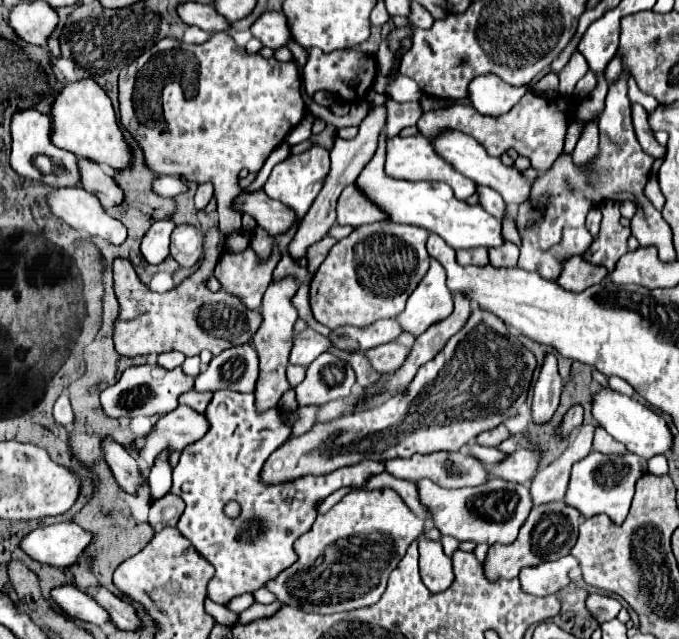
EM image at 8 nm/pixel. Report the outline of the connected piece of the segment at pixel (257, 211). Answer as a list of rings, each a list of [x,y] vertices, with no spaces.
[[[263,191],[241,193],[235,201],[235,209],[239,213],[253,215],[257,225],[271,235],[283,235],[297,225],[295,211],[275,199],[269,199]]]

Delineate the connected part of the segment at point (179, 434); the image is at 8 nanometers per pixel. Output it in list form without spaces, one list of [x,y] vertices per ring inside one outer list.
[[[179,405],[171,413],[163,415],[155,429],[149,431],[145,447],[139,451],[139,457],[151,467],[151,461],[155,461],[155,453],[161,453],[163,449],[181,451],[187,445],[199,441],[207,431],[209,421],[205,413],[197,413],[191,407]]]

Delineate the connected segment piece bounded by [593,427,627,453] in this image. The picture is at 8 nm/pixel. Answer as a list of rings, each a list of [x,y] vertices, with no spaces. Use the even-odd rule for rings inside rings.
[[[597,427],[597,431],[595,431],[593,449],[599,451],[599,453],[625,453],[625,451],[627,451],[627,449],[623,449],[623,445],[619,445],[619,441],[615,441],[603,427]]]

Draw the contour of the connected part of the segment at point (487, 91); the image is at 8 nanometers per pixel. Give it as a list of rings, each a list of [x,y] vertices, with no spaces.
[[[479,75],[469,83],[467,99],[481,115],[499,117],[507,113],[523,97],[523,93],[527,93],[527,89],[527,85],[511,87],[495,75]]]

